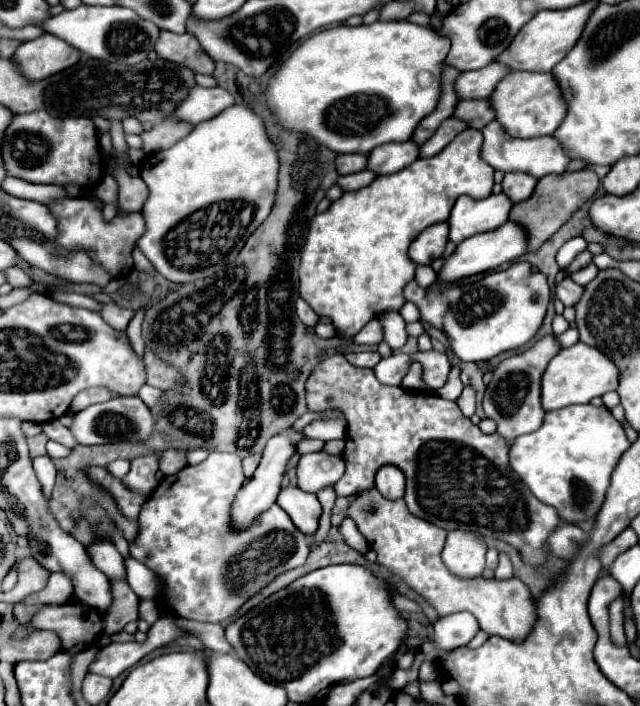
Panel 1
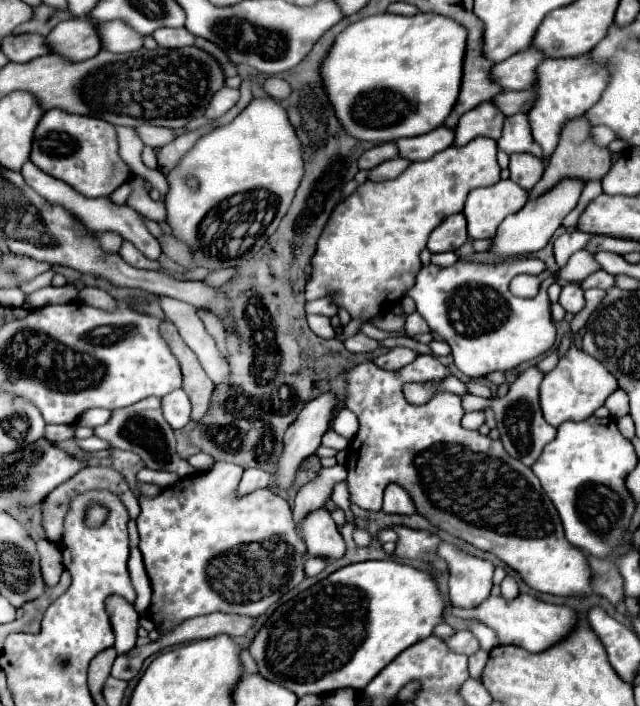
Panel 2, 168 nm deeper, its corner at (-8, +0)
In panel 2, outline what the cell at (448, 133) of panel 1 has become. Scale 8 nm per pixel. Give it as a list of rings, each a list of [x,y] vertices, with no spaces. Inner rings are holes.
[[[484,102],[480,106],[472,108],[470,112],[466,112],[460,118],[460,122],[456,126],[456,142],[454,142],[454,146],[464,146],[464,144],[468,144],[470,140],[474,140],[478,136],[498,140],[502,136],[504,118],[506,116],[492,102]]]

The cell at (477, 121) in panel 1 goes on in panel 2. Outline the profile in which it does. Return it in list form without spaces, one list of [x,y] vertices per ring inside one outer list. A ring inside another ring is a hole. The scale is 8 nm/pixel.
[[[522,90],[522,92],[502,92],[498,94],[492,102],[498,104],[498,108],[506,114],[512,116],[516,112],[528,112],[534,104],[536,94],[530,90]]]

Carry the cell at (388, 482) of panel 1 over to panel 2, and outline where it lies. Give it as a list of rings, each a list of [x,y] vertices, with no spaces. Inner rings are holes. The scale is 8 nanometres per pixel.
[[[390,484],[384,492],[384,506],[382,510],[386,514],[414,514],[416,506],[412,504],[408,492],[404,492],[400,486]]]

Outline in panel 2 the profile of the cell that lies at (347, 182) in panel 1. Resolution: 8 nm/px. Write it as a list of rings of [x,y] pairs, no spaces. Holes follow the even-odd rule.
[[[392,158],[376,168],[370,170],[370,180],[378,182],[378,180],[390,180],[390,178],[396,178],[400,176],[406,168],[410,166],[410,160],[404,160],[404,158]]]

